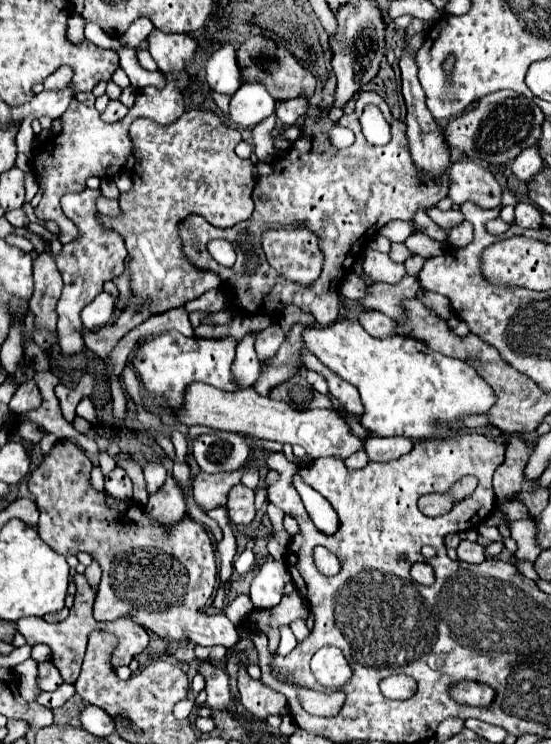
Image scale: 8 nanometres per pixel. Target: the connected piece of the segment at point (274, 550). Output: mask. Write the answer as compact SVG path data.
M273 536L267 537L267 549L269 554L277 561L284 560L286 557L286 548L282 547Z

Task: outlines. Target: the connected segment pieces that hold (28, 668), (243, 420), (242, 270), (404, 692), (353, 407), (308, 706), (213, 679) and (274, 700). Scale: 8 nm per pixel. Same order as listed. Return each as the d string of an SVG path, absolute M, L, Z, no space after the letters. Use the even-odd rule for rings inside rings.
M28 659L28 661L14 667L16 681L18 681L18 691L26 701L34 701L36 693L40 691L36 687L36 671L38 671L38 663L34 659Z
M192 383L186 391L184 407L176 411L176 417L184 425L206 425L220 431L232 431L240 435L252 435L258 439L288 443L288 445L302 445L306 453L314 459L318 457L336 457L348 459L356 451L364 451L364 439L354 435L348 421L336 409L292 409L284 401L274 401L270 397L258 395L252 387L236 391L236 395L226 395L212 385Z
M366 91L360 93L356 101L356 111L352 115L342 115L340 125L350 127L356 133L356 141L348 149L336 149L330 139L328 131L332 121L328 117L316 121L316 107L308 107L306 123L302 127L302 137L292 145L292 149L284 151L274 159L274 173L268 177L258 177L258 185L254 187L254 215L232 229L216 229L204 217L190 215L184 223L180 223L180 237L184 243L184 253L188 259L200 269L212 269L222 275L222 283L230 293L230 303L238 313L244 315L278 315L286 305L294 303L304 311L310 311L316 317L318 325L332 325L338 319L338 283L346 273L352 271L354 257L360 257L362 247L368 239L374 237L374 231L384 227L388 221L412 219L412 211L420 207L434 207L440 199L446 197L446 185L436 191L428 191L426 187L416 187L416 167L412 167L411 153L408 151L408 139L404 139L404 123L396 121L390 115L388 105L384 99L374 93ZM366 105L376 105L384 119L390 123L392 139L384 147L370 145L362 135L360 115ZM278 211L282 213L282 223L278 221ZM272 227L308 227L320 239L320 251L324 255L322 273L316 281L308 287L298 285L294 281L286 281L268 265L264 251L260 247L260 235L264 229ZM210 239L228 239L236 249L236 263L234 267L218 265L208 249L206 243ZM250 269L250 277L248 277Z
M390 675L380 683L380 689L388 699L406 701L416 693L418 685L416 685L416 679L408 675Z
M304 351L304 363L308 363L308 369L320 373L326 381L328 381L328 389L330 395L336 397L340 401L340 405L350 413L350 415L364 415L364 407L360 401L360 393L356 387L352 387L350 383L344 383L344 379L332 375L332 371L328 371L322 363L316 363L316 359L312 359L312 355L308 355L308 351Z
M298 687L298 699L300 699L300 705L308 713L332 717L332 715L338 715L338 711L342 709L344 693L342 691L322 693L322 691L314 691L314 689L308 689L308 687Z
M208 661L200 663L198 673L202 673L202 677L206 681L206 687L204 687L206 703L216 709L228 709L228 705L232 703L228 675L222 669L218 669L216 665L210 665Z
M240 667L238 671L238 691L242 705L258 719L266 719L268 715L280 717L286 713L286 699L270 687L264 687L258 679L252 679L246 667Z

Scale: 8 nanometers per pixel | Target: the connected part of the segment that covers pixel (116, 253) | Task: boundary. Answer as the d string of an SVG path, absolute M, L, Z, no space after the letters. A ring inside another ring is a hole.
M84 189L80 193L66 193L60 199L62 211L64 215L74 221L74 225L78 227L78 237L66 245L62 245L62 251L56 257L56 265L58 271L64 279L64 289L62 289L62 297L58 301L58 337L60 337L60 347L66 353L72 351L80 351L84 349L84 339L82 339L82 321L80 321L80 313L82 309L94 301L94 297L98 293L102 293L102 285L106 281L116 279L122 271L124 271L124 263L126 263L126 247L124 247L124 239L120 239L114 231L106 231L100 227L100 223L96 223L96 197L100 195L100 191L92 191L92 189Z

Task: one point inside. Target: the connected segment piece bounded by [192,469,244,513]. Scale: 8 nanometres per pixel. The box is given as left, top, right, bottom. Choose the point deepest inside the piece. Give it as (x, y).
(210, 491)

